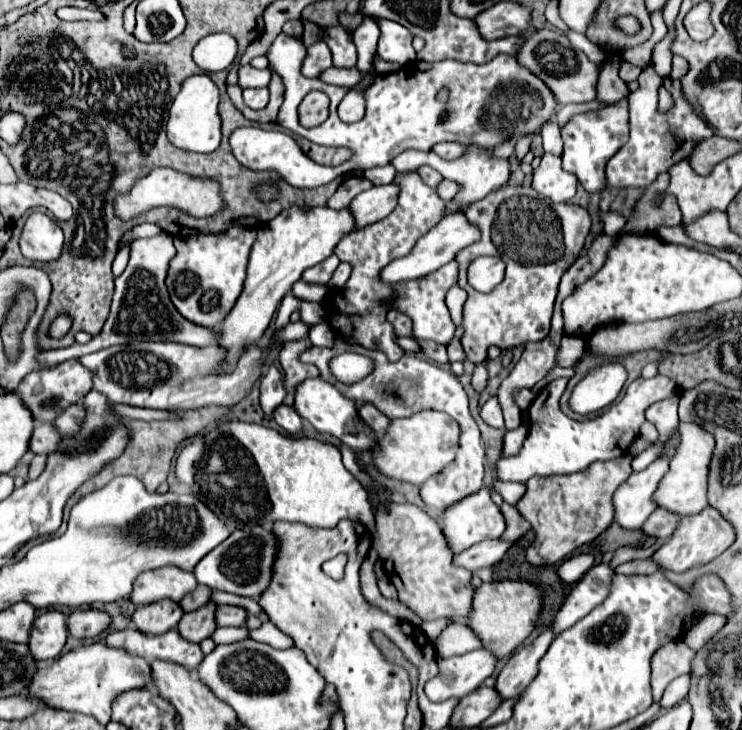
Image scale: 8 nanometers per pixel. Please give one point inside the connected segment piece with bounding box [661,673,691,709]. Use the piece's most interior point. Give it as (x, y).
(678, 690)

